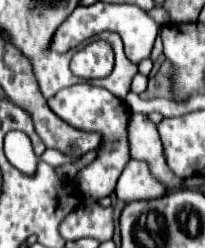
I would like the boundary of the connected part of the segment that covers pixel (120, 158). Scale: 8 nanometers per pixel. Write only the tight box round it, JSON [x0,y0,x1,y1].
[48,83,130,201]

